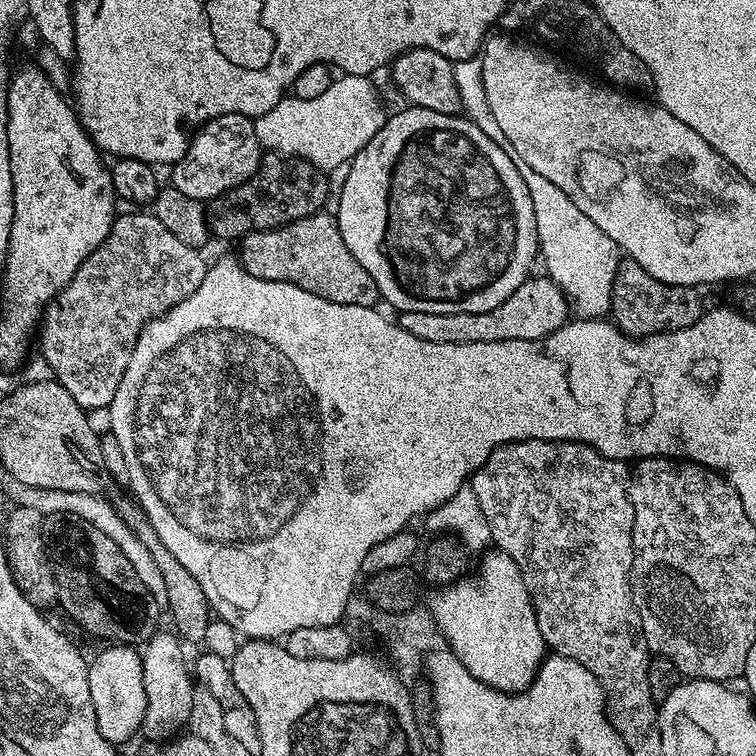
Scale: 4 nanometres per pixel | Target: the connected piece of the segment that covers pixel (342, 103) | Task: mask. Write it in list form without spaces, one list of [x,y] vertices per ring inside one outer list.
[[[345,76],[333,79],[330,90],[318,94],[318,98],[298,98],[291,94],[274,106],[274,110],[266,110],[266,114],[255,117],[256,137],[261,149],[270,152],[280,152],[283,156],[297,156],[310,162],[315,168],[325,174],[332,174],[335,168],[343,169],[358,153],[382,130],[386,119],[384,104],[376,93],[373,81],[366,76]]]

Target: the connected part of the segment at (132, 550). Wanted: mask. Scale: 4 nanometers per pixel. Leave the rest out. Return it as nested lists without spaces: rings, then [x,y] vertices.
[[[9,479],[7,483],[4,492],[13,500],[11,503],[17,508],[30,506],[32,510],[38,510],[46,518],[57,514],[74,514],[78,518],[90,522],[90,526],[98,526],[98,530],[102,530],[102,534],[106,534],[106,538],[110,538],[110,542],[114,542],[114,546],[118,546],[118,550],[122,550],[122,554],[126,554],[126,558],[130,558],[130,566],[134,566],[134,574],[138,574],[138,578],[142,578],[142,586],[146,586],[146,590],[150,590],[158,607],[166,610],[170,606],[170,601],[166,599],[166,582],[163,580],[157,564],[154,563],[154,554],[150,554],[150,550],[146,550],[146,546],[137,538],[134,530],[130,530],[130,526],[126,526],[115,503],[112,505],[110,501],[103,500],[103,495],[95,492],[67,492],[66,490],[35,488],[13,479]]]

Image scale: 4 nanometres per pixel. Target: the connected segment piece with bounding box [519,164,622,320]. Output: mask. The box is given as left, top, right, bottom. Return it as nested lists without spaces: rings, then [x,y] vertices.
[[[520,164],[519,170],[534,206],[540,243],[538,256],[542,264],[544,260],[543,271],[568,297],[571,311],[577,317],[585,320],[607,317],[612,310],[614,274],[622,259],[620,249],[590,222],[590,218],[586,218],[586,214],[582,214],[582,210],[578,210],[578,206],[574,206],[566,193],[554,186],[554,182],[542,178],[542,174],[534,174],[525,164]]]

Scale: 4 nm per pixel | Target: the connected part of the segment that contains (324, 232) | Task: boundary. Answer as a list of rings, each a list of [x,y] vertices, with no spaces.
[[[321,210],[277,228],[249,232],[239,244],[240,265],[246,274],[254,274],[254,278],[262,278],[266,282],[286,282],[290,286],[310,290],[310,294],[318,294],[318,298],[326,298],[326,302],[346,306],[374,308],[381,303],[374,278],[370,278],[354,254],[346,250],[346,242],[342,242],[338,222],[331,211]]]

